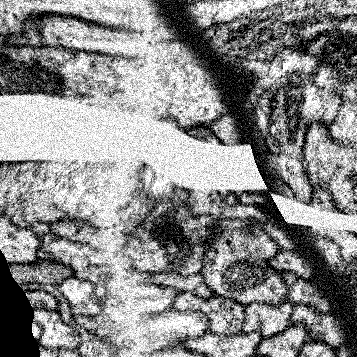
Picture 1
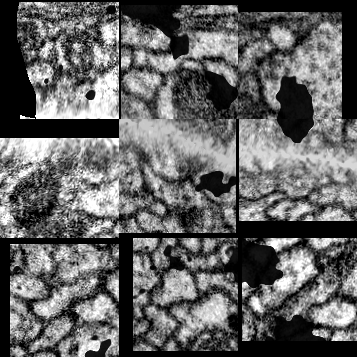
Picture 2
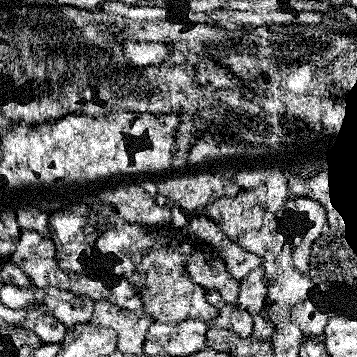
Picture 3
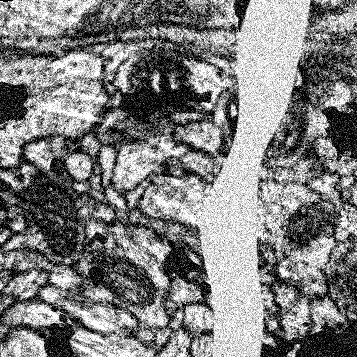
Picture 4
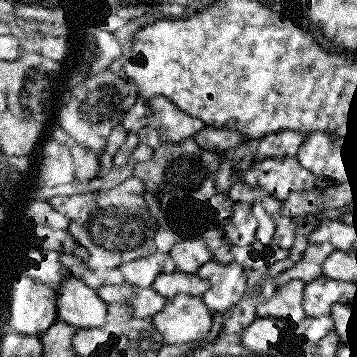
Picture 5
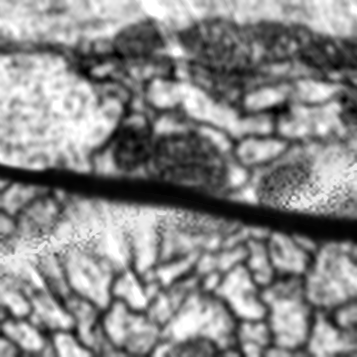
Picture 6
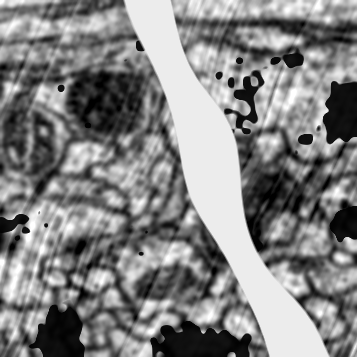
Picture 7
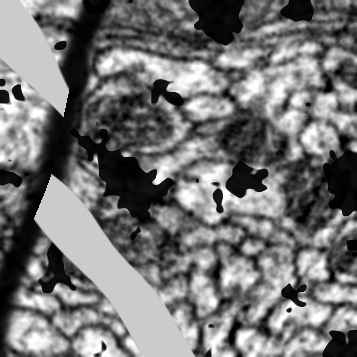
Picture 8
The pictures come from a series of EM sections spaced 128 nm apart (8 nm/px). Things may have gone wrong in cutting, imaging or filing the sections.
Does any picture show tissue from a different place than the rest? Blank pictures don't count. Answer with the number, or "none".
none

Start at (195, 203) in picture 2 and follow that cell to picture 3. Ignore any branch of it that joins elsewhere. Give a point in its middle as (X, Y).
(169, 296)

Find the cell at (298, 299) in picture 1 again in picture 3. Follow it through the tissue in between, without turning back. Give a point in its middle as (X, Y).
(241, 322)

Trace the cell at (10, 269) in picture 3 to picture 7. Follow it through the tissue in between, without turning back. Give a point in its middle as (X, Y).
(329, 280)

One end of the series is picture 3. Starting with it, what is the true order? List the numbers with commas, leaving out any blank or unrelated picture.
3, 1, 7, 4, 5, 8, 6, 2

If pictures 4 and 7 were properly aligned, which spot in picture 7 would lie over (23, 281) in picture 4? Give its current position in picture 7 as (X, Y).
(290, 270)

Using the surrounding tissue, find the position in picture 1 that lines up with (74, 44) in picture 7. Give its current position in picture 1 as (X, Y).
(229, 26)

